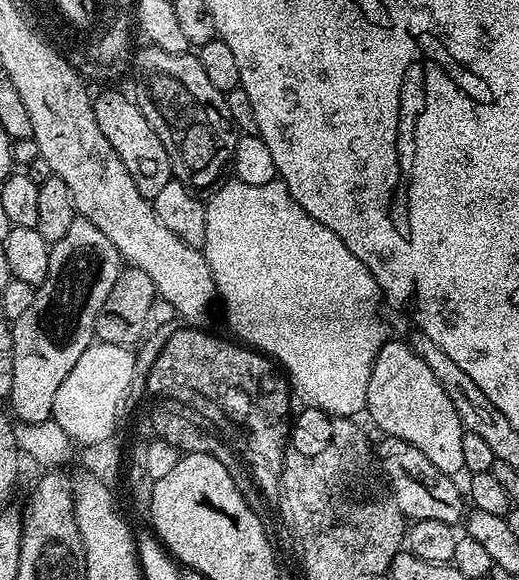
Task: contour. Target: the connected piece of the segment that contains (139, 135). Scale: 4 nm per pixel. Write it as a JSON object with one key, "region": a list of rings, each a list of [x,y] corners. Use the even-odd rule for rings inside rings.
{"region":[[[102,91],[92,99],[96,125],[100,125],[100,133],[108,137],[108,145],[112,145],[120,161],[124,161],[124,169],[128,169],[128,177],[136,181],[136,189],[145,199],[154,200],[156,193],[164,190],[164,185],[172,181],[168,149],[164,149],[164,141],[156,137],[156,129],[148,125],[148,117],[140,113],[138,104],[129,94],[121,95],[118,91]]]}

